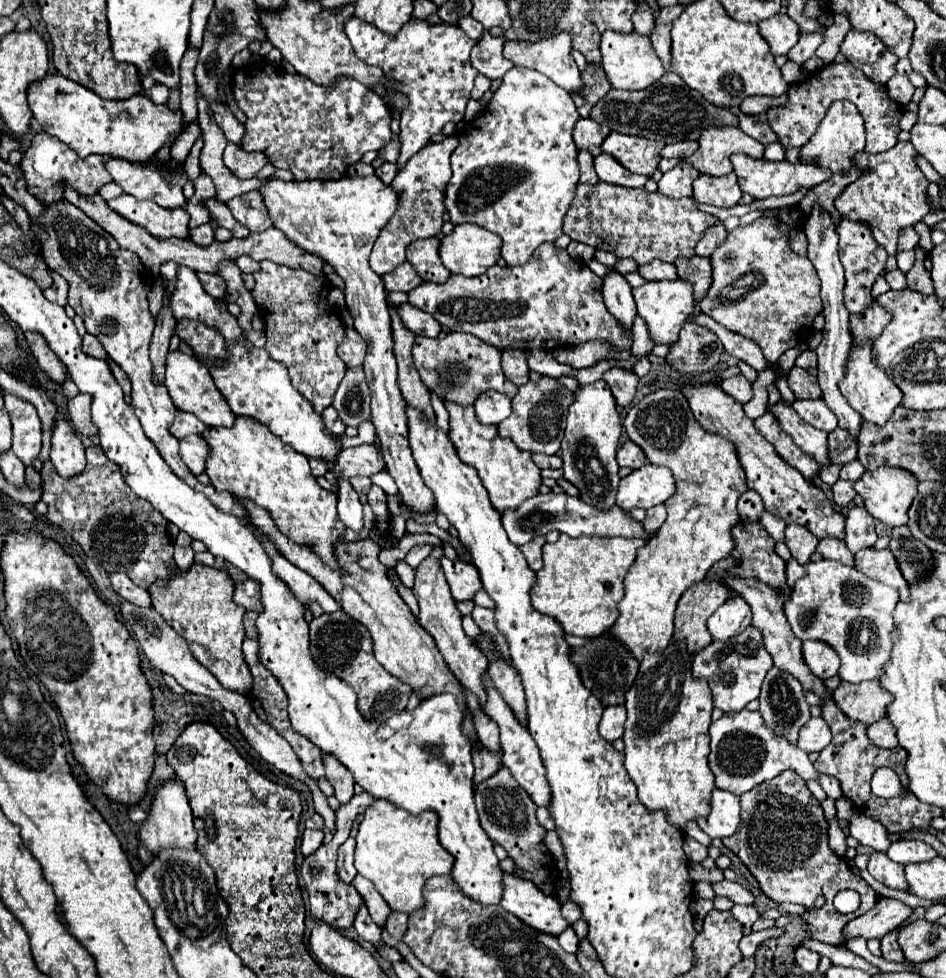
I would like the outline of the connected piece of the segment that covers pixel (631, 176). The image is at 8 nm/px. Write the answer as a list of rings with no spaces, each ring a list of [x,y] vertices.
[[[601,153],[595,157],[595,171],[601,181],[621,185],[621,187],[643,187],[647,181],[647,177],[627,171],[617,159],[613,159],[607,153]]]

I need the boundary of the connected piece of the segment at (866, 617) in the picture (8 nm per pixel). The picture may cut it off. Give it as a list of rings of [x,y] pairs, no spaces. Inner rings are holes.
[[[809,561],[807,563],[807,575],[799,579],[791,591],[791,597],[785,601],[785,617],[795,633],[797,639],[807,641],[823,641],[829,647],[833,647],[841,659],[839,667],[839,677],[847,683],[861,683],[861,681],[877,681],[883,677],[883,669],[889,663],[891,657],[891,647],[893,647],[893,631],[895,631],[895,621],[893,621],[893,611],[899,601],[899,595],[893,587],[883,585],[855,567],[847,567],[839,561]]]

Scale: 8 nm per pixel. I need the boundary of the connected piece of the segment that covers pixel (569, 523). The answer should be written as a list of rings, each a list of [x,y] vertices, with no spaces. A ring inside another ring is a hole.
[[[547,493],[547,495],[535,495],[527,501],[523,501],[515,511],[503,511],[501,515],[503,529],[507,531],[511,543],[517,543],[519,547],[531,541],[537,535],[545,535],[553,529],[559,533],[565,533],[569,537],[581,537],[581,535],[601,535],[601,537],[611,537],[611,535],[621,535],[621,537],[641,537],[649,539],[649,535],[643,531],[639,521],[629,519],[621,507],[613,507],[611,511],[597,511],[595,507],[583,503],[579,497],[569,497],[565,493]]]

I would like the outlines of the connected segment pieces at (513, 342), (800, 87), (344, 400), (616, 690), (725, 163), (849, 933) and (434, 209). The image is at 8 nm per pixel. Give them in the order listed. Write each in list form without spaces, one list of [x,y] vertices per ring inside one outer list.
[[[543,243],[535,249],[535,255],[523,267],[499,267],[493,265],[479,277],[451,275],[445,283],[421,283],[409,293],[409,303],[431,313],[449,331],[463,331],[479,337],[481,341],[497,347],[499,351],[521,349],[529,351],[535,347],[553,351],[559,347],[579,345],[585,341],[605,339],[615,349],[631,349],[633,339],[621,331],[613,315],[607,311],[601,295],[603,281],[579,259],[573,259],[565,249],[553,243]]]
[[[847,61],[845,63],[829,63],[823,69],[819,69],[817,73],[811,73],[805,81],[793,83],[787,91],[787,105],[773,107],[767,111],[769,125],[779,135],[779,141],[785,149],[803,147],[811,139],[811,135],[817,131],[821,119],[825,117],[827,107],[837,99],[847,99],[847,101],[855,103],[855,107],[863,115],[865,129],[867,129],[867,145],[865,145],[867,153],[883,153],[897,143],[897,135],[901,131],[899,121],[903,117],[903,107],[889,97],[887,87],[873,83],[871,79],[867,79],[859,69],[855,69]]]
[[[349,367],[333,399],[333,407],[339,411],[339,417],[345,425],[357,427],[361,421],[371,417],[371,393],[365,383],[361,367]]]
[[[611,629],[603,631],[599,637],[587,639],[587,643],[583,647],[577,647],[577,649],[573,647],[571,661],[579,667],[583,685],[587,689],[591,689],[591,693],[595,693],[595,697],[601,699],[605,707],[625,703],[625,693],[629,691],[631,683],[635,681],[635,675],[639,669],[639,661],[635,657],[631,657],[631,653],[625,651],[623,645],[619,645],[619,641],[611,635]]]
[[[711,127],[699,137],[699,149],[695,155],[687,157],[699,173],[707,175],[727,175],[731,173],[731,155],[745,153],[749,157],[763,157],[765,145],[743,135],[737,127]]]
[[[881,897],[873,909],[869,909],[863,917],[853,919],[847,927],[845,927],[845,937],[865,937],[865,939],[881,939],[883,935],[887,935],[893,929],[899,929],[905,919],[913,913],[911,907],[907,907],[905,903],[891,899],[891,897]]]
[[[451,135],[439,143],[429,143],[427,147],[423,147],[423,151],[419,151],[419,155],[413,155],[407,161],[407,167],[399,169],[397,177],[391,183],[391,187],[399,193],[399,207],[391,221],[379,233],[371,251],[371,269],[377,275],[391,273],[397,265],[401,265],[405,261],[405,249],[409,243],[417,239],[435,237],[437,233],[441,233],[443,213],[447,211],[443,203],[445,185],[451,179],[449,157],[457,145],[459,145],[457,135]]]

